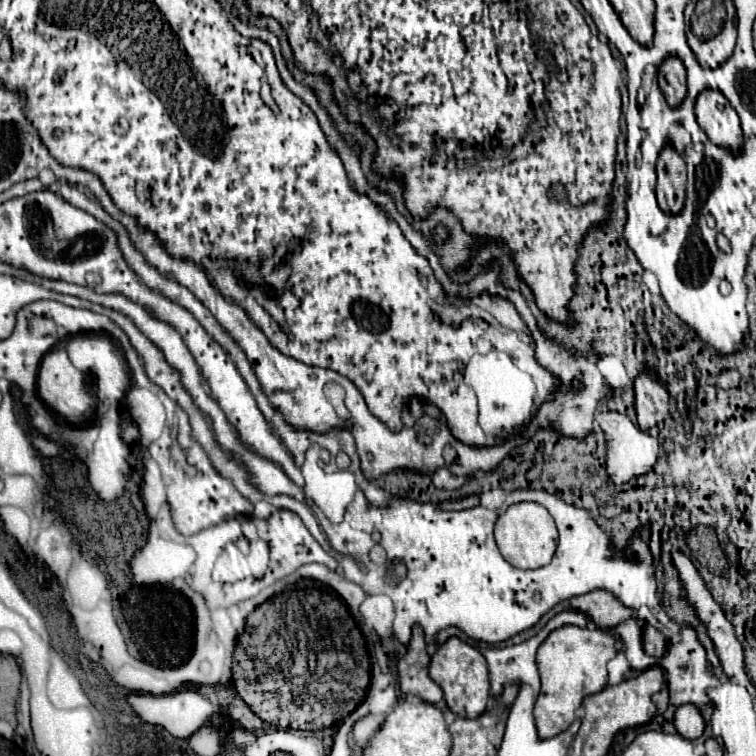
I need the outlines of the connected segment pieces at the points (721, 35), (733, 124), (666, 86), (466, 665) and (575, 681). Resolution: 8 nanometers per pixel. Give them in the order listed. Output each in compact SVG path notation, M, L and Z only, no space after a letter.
M728 20L716 36L706 38L706 40L696 38L690 28L686 30L686 36L688 36L688 44L690 44L692 52L696 54L698 62L702 66L706 66L706 68L716 68L734 50L734 44L736 44L736 26L734 26L732 20Z
M702 90L694 106L696 120L708 138L722 148L738 150L742 146L742 130L736 110L720 90Z
M668 56L658 68L660 90L670 106L678 106L686 96L686 68L678 56Z
M448 638L432 656L430 662L430 676L438 682L444 690L444 698L448 708L464 718L478 718L486 710L486 702L490 696L490 682L488 682L488 664L484 656L462 642L460 638Z
M562 626L546 638L538 648L538 672L542 678L542 690L536 700L534 718L538 734L550 738L560 734L576 720L576 712L582 706L584 696L596 694L608 686L606 662L616 656L616 640L604 630L588 630L578 626Z

